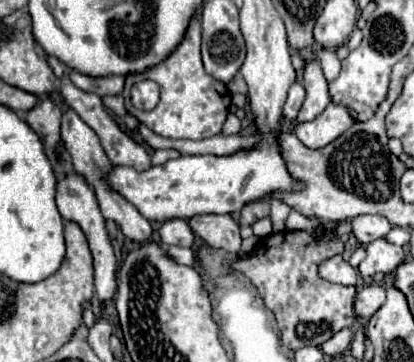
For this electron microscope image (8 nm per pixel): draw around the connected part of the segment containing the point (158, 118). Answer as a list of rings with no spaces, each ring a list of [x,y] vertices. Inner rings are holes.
[[[197,18],[191,20],[183,40],[179,42],[179,46],[159,64],[151,66],[145,72],[137,72],[137,74],[127,74],[125,78],[125,88],[123,88],[123,98],[125,98],[125,108],[131,116],[135,116],[141,124],[149,126],[153,132],[165,136],[165,138],[189,138],[189,140],[203,140],[203,138],[211,138],[215,134],[221,132],[223,122],[229,114],[229,106],[231,106],[231,94],[227,90],[227,86],[219,80],[215,80],[213,76],[209,76],[203,68],[201,62],[201,24]],[[139,80],[153,80],[159,84],[161,88],[161,100],[159,104],[145,112],[145,110],[137,110],[131,100],[129,100],[129,88],[139,82]]]

